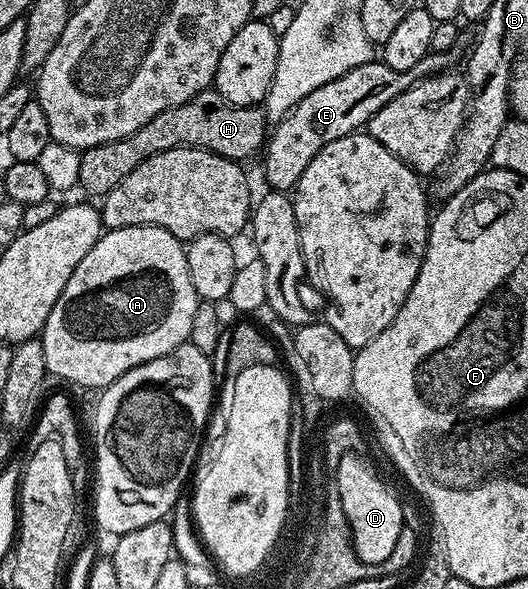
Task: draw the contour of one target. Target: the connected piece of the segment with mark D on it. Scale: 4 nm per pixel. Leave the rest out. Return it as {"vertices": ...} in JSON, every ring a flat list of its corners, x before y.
{"vertices":[[355,451,348,452,338,462,334,473,336,488,334,494,341,500,342,514,345,515,352,536,353,550,358,560,371,566,381,566,390,558,398,541,398,534,406,526,404,508,400,500,384,485,384,480]]}

